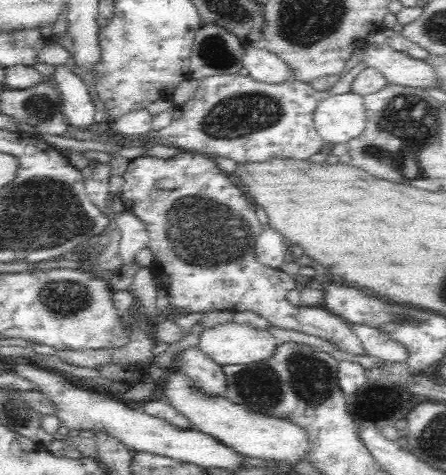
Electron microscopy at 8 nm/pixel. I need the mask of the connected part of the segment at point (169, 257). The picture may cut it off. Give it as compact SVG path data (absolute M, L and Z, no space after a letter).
M180 153L178 157L173 157L171 159L163 159L155 156L144 155L141 157L134 158L129 161L127 170L123 173L122 182L123 188L121 191L121 199L126 211L132 212L146 228L146 233L148 234L148 244L153 253L153 261L151 262L151 270L153 277L158 277L160 279L163 287L168 289L170 292L170 306L174 310L174 314L191 314L210 312L214 310L227 310L233 312L236 315L248 312L254 312L260 317L263 317L270 326L279 327L287 330L294 330L300 333L313 335L321 338L322 340L334 340L338 342L340 350L346 351L346 353L351 353L354 355L365 355L363 346L359 341L359 338L354 334L351 327L346 324L338 316L334 316L322 307L305 307L305 306L294 306L287 301L288 292L294 289L294 277L282 270L277 270L265 265L262 265L257 261L257 255L255 252L255 241L261 234L261 231L265 228L260 225L258 221L258 215L256 215L256 209L254 205L250 203L250 199L224 175L220 173L220 169L216 167L217 163L214 163L212 159L204 157L204 155L196 155L196 153Z

